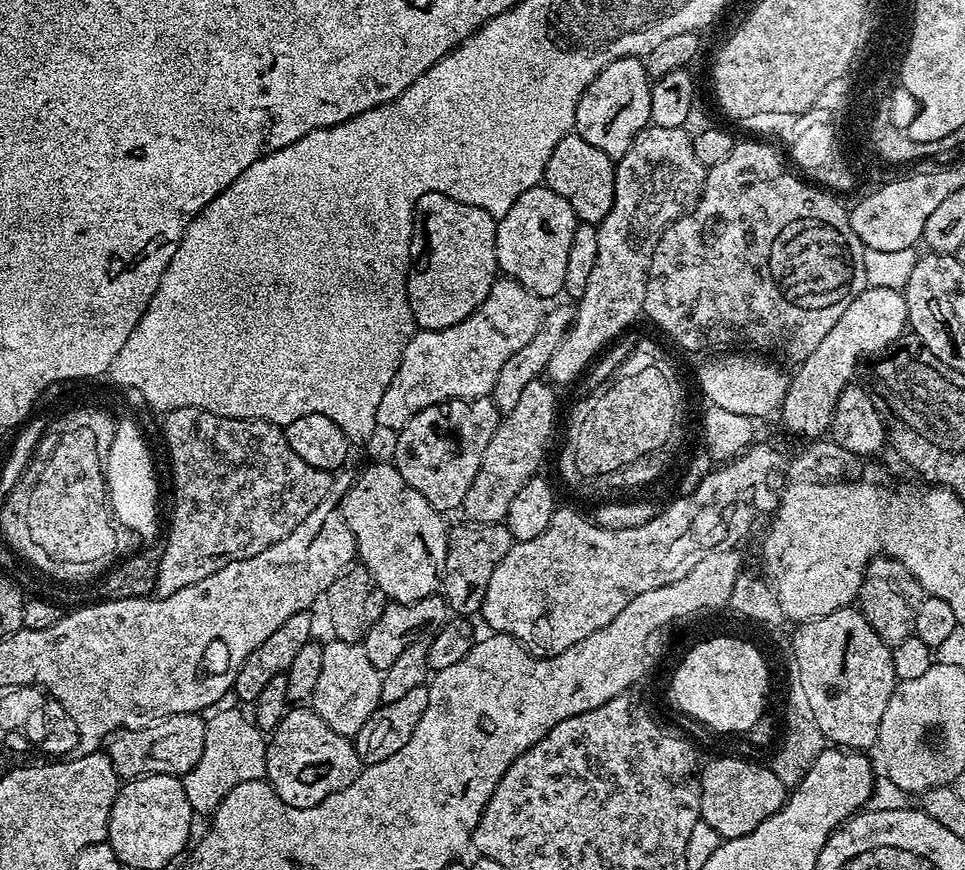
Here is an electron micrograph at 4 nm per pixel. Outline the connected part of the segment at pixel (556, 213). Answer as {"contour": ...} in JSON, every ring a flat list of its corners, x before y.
{"contour":[[546,186,526,190,514,206,499,217,496,226,496,267,509,280,517,280,530,294,541,298,561,295,566,282,566,257,578,221,576,211]]}

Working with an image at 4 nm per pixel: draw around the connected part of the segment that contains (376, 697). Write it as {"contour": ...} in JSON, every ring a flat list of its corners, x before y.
{"contour":[[335,638,329,639,329,641,324,644,322,674,318,674,318,686,310,697,310,707,312,711,320,715,322,722,326,722,326,726,330,726,330,730,354,738,360,733,362,726,366,726,366,718,370,718,370,714,374,714,374,710,379,708,382,703,380,698,382,694,382,682,380,681,382,673,370,663,370,658,366,658,363,643,342,642]]}

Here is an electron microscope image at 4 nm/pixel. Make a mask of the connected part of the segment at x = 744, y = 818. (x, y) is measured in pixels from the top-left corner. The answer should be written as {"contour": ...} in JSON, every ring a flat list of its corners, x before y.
{"contour":[[720,756,709,764,703,765,700,774,700,819,703,827,713,828,720,835,721,841,742,838,754,830,754,826,762,826,770,814,774,814,787,802,789,789,774,774,767,763,755,764,752,760,743,760,740,756]]}

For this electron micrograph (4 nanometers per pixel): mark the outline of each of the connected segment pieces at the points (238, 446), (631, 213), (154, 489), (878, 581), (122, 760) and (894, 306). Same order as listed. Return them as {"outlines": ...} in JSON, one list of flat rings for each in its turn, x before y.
{"outlines":[[[179,408,163,413,164,444,172,463,172,525,168,541,162,544,160,569,156,579,157,597,178,594,202,578,210,578,222,566,254,554,262,554,274,542,286,538,310,510,332,489,333,473,302,462,284,436,284,428,265,420,239,420,197,408]],[[649,126,643,128,636,140,630,146,630,150,626,150,624,156,619,157,615,161,616,165,616,185,614,186,614,202,612,209,606,214,606,218,601,220,596,233,598,234,598,262,594,262,594,270,590,273,590,282,586,282,586,290,578,297,578,303,574,308,574,319,572,327,568,329,568,333,564,336,562,342,558,346,558,350,554,350,554,358,550,358,546,369,546,376,553,385,561,386,560,384,572,384,581,379,584,373,588,371,590,365,615,341,617,338,623,337,624,332,636,319,641,319,644,310,644,295,646,294,646,278,648,277,648,267,650,266,650,258,654,254,656,244,660,241,666,229,674,223,685,212,696,207,696,203,700,200,700,195,704,189,704,178,706,175,706,166,698,160,696,153,696,145,691,135,687,136,687,131,684,128,657,128]],[[120,418,111,448,105,455,105,480,113,515,120,524,134,530,146,544,153,543,158,532,158,478,156,466,141,428,130,418]],[[875,556,864,568,858,610,866,622,870,622,874,634,878,634,884,644,893,648,914,634,914,618,918,615,918,606,922,606,925,595,924,587,902,562,889,556]],[[195,712,174,714,143,728,129,728,111,737,106,751,114,762,117,774,125,781,138,776,179,776,194,770,205,745,205,717]],[[865,287,846,306,842,318,834,322,830,334,818,342,814,354,799,361,796,377,791,377,788,393,784,396,782,413,784,424,796,436,820,438,832,427,832,415,838,394,857,379,856,367,863,356,879,357,908,328,908,310,903,291,899,288]]]}

